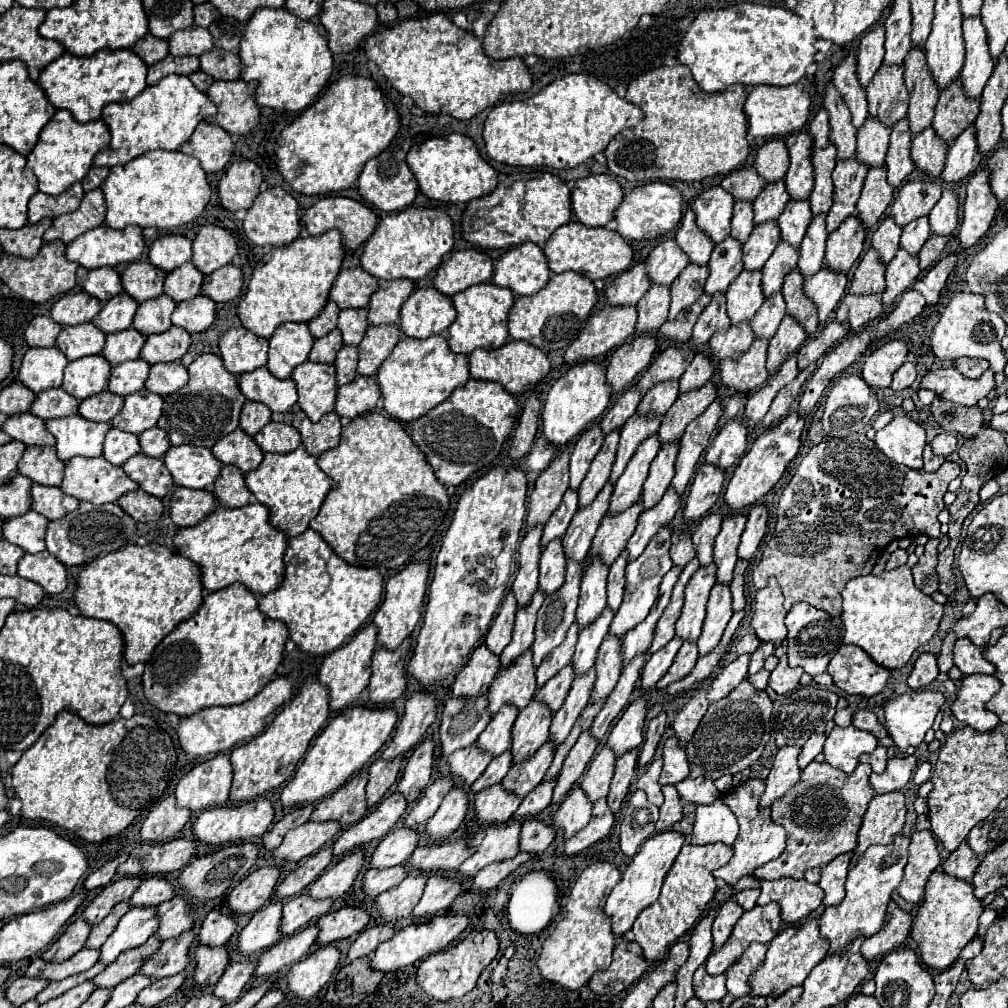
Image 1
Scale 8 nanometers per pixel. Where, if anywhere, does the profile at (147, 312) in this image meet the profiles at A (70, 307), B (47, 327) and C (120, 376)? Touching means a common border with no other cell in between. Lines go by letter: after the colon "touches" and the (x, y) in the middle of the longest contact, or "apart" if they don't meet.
A: apart
B: apart
C: apart

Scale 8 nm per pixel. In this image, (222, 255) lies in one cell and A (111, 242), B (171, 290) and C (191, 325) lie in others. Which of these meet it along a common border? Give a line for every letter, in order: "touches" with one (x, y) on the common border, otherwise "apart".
A: apart
B: touches (196, 268)
C: apart

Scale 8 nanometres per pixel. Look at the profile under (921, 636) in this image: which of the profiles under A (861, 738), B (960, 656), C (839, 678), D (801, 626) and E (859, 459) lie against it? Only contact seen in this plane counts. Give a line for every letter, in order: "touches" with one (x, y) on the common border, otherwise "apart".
A: apart
B: apart
C: touches (868, 655)
D: touches (843, 629)
E: touches (844, 587)

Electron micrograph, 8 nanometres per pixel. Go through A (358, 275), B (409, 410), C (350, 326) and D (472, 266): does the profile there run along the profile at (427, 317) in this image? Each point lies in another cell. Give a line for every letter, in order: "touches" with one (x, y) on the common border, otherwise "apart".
A: apart
B: touches (423, 338)
C: apart
D: touches (440, 292)

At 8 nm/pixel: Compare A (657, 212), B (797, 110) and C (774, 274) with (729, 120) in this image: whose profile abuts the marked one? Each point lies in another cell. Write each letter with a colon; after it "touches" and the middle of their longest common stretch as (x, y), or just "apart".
A: touches (657, 180)
B: touches (744, 111)
C: apart

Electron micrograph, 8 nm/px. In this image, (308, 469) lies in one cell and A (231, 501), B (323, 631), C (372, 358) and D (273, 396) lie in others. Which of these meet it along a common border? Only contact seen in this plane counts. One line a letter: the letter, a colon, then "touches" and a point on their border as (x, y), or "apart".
A: touches (246, 487)
B: touches (299, 533)
C: apart
D: apart

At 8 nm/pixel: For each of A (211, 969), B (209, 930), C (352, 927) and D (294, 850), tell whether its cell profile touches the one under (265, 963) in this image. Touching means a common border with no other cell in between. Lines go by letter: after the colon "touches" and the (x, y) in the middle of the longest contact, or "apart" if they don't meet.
A: apart
B: apart
C: touches (317, 933)
D: apart

